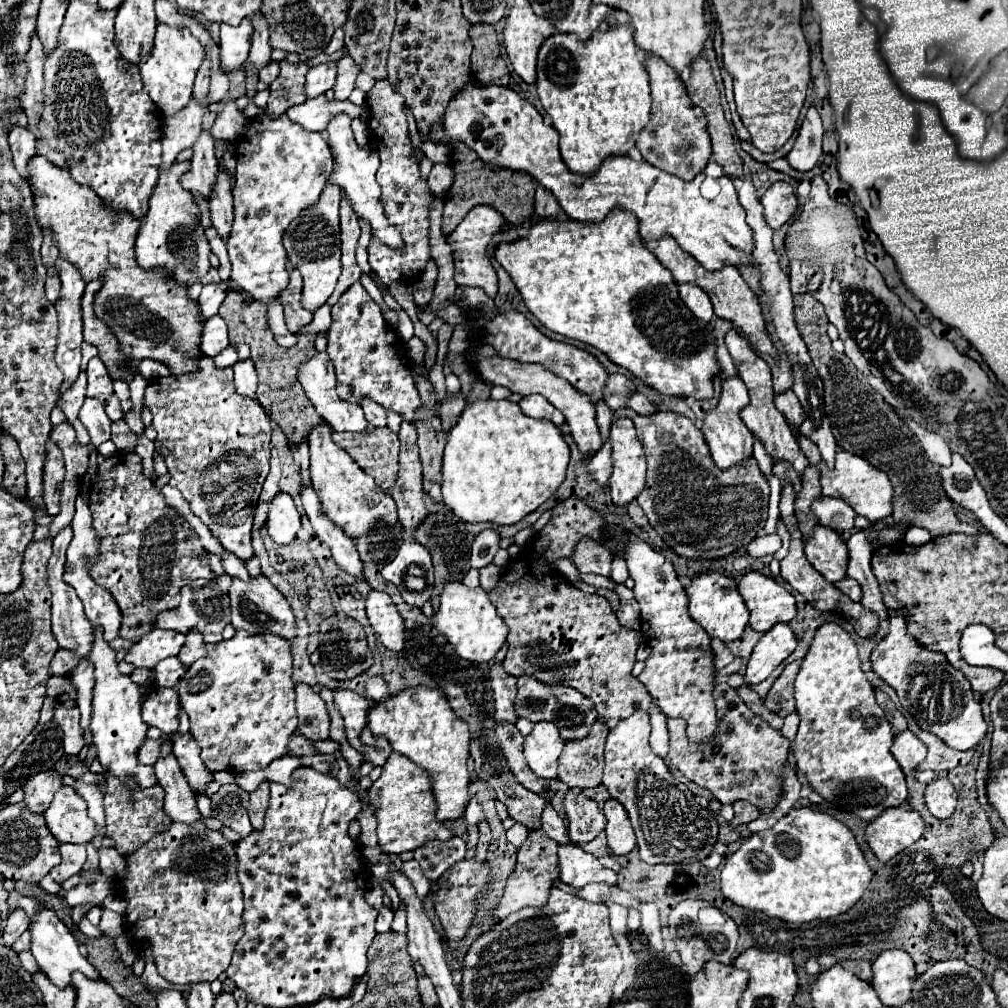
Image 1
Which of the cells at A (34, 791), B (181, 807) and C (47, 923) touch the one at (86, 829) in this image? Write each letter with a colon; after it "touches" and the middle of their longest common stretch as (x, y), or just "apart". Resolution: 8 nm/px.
A: touches (51, 797)
B: apart
C: apart

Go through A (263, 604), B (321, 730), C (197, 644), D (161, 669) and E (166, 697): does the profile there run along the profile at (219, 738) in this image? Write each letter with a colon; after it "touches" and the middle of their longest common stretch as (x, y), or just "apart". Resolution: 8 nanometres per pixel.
A: touches (262, 632)
B: touches (295, 707)
C: touches (200, 657)
D: touches (181, 678)
E: touches (178, 696)

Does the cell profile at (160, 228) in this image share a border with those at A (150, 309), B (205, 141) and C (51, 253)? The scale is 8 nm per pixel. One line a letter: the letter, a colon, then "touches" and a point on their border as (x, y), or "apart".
A: touches (151, 269)
B: touches (181, 176)
C: apart

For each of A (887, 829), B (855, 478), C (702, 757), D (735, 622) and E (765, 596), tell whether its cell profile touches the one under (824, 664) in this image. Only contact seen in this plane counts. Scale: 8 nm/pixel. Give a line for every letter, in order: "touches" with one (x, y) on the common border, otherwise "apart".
A: touches (884, 810)
B: apart
C: touches (791, 748)
D: apart
E: apart

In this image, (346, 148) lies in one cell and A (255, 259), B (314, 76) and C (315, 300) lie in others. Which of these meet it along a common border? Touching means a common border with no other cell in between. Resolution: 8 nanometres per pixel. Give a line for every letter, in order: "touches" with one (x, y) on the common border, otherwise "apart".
A: touches (330, 154)
B: apart
C: touches (338, 186)

